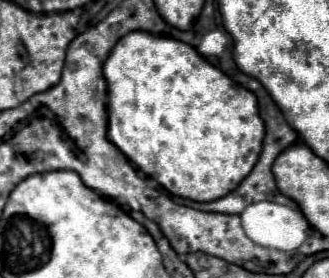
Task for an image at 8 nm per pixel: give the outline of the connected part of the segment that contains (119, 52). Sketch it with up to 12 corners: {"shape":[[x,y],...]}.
{"shape":[[193,46],[111,50],[109,140],[173,196],[253,170],[257,98]]}

